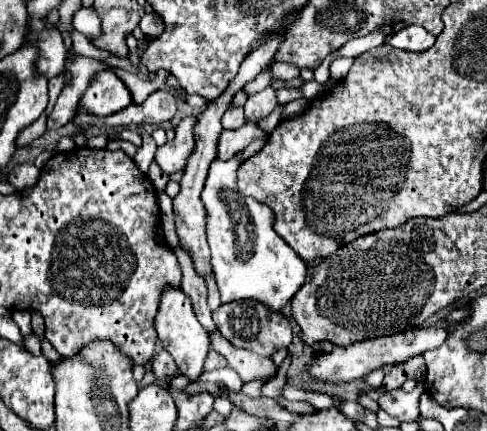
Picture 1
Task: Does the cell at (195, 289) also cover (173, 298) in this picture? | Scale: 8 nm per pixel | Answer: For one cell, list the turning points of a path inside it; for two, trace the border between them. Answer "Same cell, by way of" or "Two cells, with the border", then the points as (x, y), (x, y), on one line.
Two cells, with the border (180, 288), (182, 288), (182, 291), (186, 295), (188, 295), (188, 297), (190, 297), (195, 314), (199, 317), (200, 323), (209, 332)

